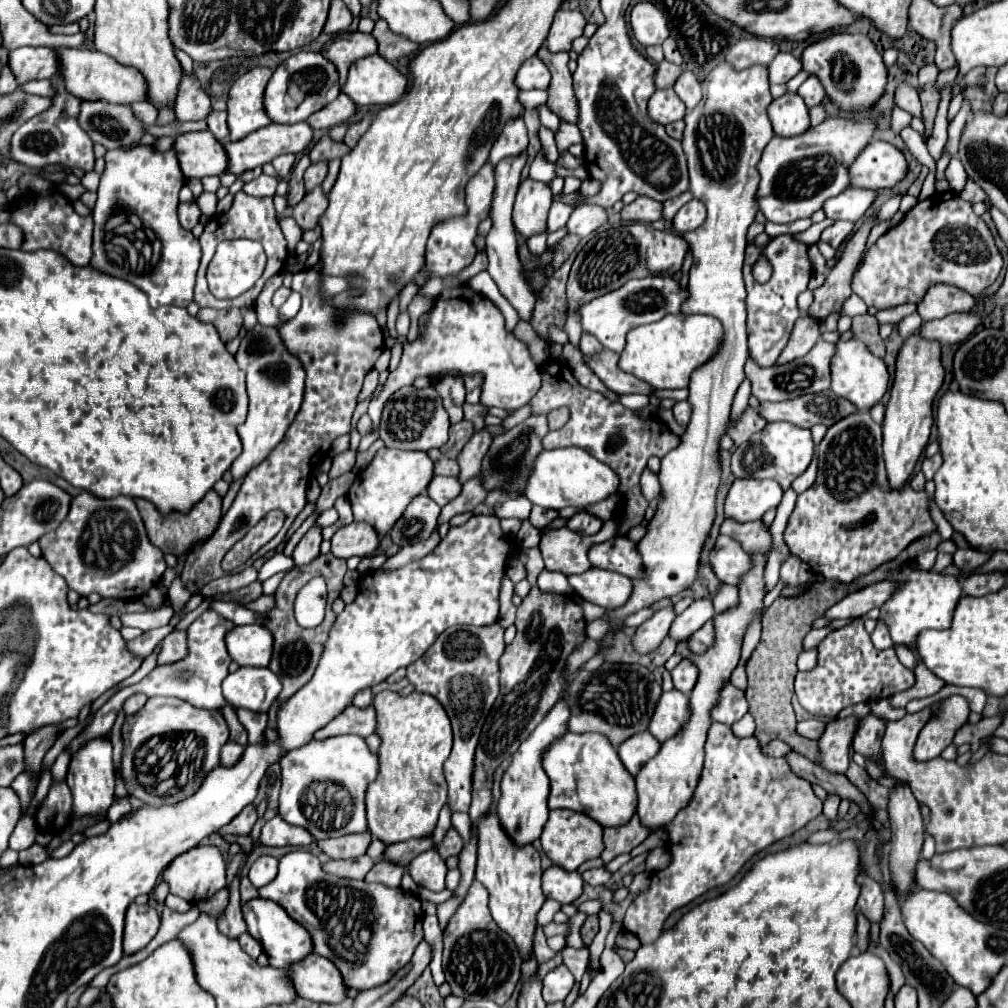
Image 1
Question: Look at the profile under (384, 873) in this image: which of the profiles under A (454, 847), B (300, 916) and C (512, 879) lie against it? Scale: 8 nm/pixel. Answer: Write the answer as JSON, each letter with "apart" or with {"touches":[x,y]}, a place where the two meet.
{"A":"apart","B":{"touches":[381,883]},"C":"apart"}

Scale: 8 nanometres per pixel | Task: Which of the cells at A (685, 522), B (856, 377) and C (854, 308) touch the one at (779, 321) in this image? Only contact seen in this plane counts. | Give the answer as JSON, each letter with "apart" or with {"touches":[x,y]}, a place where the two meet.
{"A":{"touches":[745,301]},"B":"apart","C":"apart"}

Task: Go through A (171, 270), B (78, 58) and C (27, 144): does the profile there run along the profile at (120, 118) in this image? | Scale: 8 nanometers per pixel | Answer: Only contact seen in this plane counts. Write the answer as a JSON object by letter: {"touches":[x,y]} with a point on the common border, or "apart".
{"A":{"touches":[116,147]},"B":{"touches":[108,102]},"C":{"touches":[81,126]}}

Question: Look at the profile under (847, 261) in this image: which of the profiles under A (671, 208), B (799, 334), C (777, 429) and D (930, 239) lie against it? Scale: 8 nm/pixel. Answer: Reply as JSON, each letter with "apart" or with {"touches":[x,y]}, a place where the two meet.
{"A":"apart","B":{"touches":[815,317]},"C":"apart","D":{"touches":[856,269]}}

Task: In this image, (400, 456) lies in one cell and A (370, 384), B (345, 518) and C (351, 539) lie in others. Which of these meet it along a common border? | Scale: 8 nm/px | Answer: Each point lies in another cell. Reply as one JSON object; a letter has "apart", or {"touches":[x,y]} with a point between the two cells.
{"A":"apart","B":{"touches":[351,507]},"C":{"touches":[371,525]}}

